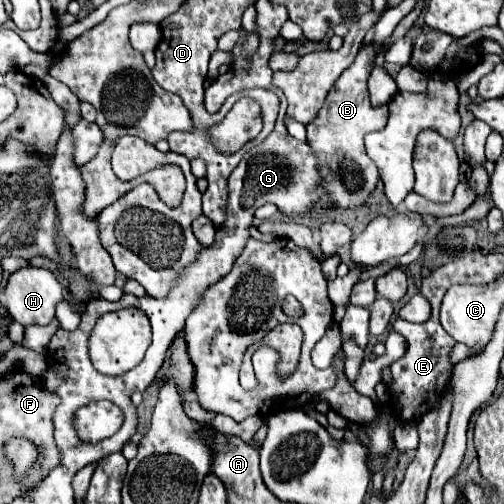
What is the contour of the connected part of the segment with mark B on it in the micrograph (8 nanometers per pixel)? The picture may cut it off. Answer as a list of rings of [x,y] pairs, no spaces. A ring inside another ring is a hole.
[[[387,41],[363,43],[353,65],[343,71],[343,75],[333,85],[333,91],[329,91],[325,99],[325,107],[321,107],[317,119],[313,119],[313,123],[307,123],[307,143],[313,147],[315,155],[319,157],[321,177],[323,177],[327,197],[331,203],[339,207],[353,207],[365,203],[365,199],[375,189],[379,179],[377,165],[369,159],[363,145],[363,137],[369,131],[377,131],[385,127],[389,115],[387,105],[379,105],[379,107],[371,105],[369,91],[367,91],[367,77],[371,73],[373,61],[377,53],[383,51],[385,45]]]

